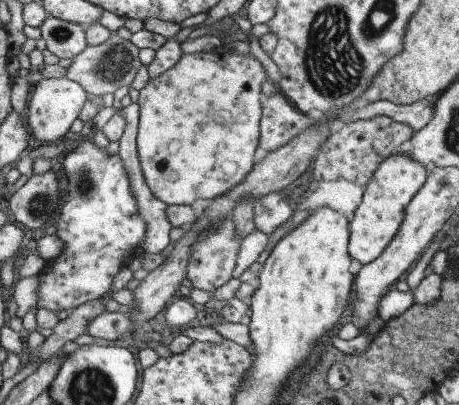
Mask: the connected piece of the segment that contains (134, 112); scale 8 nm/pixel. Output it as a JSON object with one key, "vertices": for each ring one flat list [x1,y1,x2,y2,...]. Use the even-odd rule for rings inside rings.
{"vertices":[[130,104,128,108,122,110,126,122,128,122,128,128,126,128,126,134,124,138,120,140,120,144,116,146,118,154,122,156,124,164,126,164,126,170,130,174,130,182,132,182,132,192,140,204,140,210,142,210,142,216,144,220,148,222,148,238,146,242,142,244,144,246,144,252,148,254,160,254,164,252,168,246,170,246,170,232,174,228,174,224,170,222,170,216,168,216,168,208,170,204,168,202,162,202,154,192,152,188,148,186,148,180,146,180,146,174,144,174,144,168,142,168,142,160,140,160,140,150,138,150,138,134,140,134,140,116,142,116,142,108,140,104]]}

